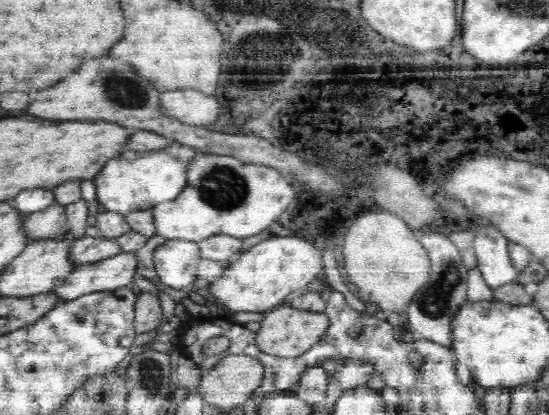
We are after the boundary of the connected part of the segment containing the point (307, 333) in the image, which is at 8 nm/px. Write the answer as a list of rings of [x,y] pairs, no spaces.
[[[281,304],[266,312],[260,323],[261,328],[254,338],[258,349],[263,353],[285,358],[293,358],[307,352],[310,346],[313,346],[321,337],[325,336],[327,328],[331,324],[324,312],[297,310],[287,304]]]

